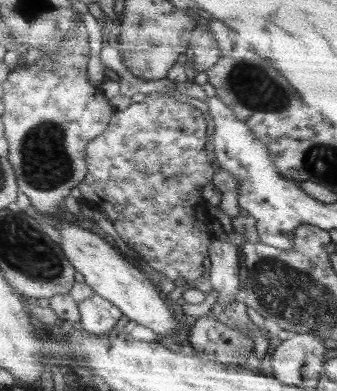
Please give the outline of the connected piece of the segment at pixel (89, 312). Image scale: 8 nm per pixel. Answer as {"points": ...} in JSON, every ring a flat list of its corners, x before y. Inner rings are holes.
{"points":[[99,293,79,303,84,328,94,333,109,333,123,318,119,305,103,298]]}

